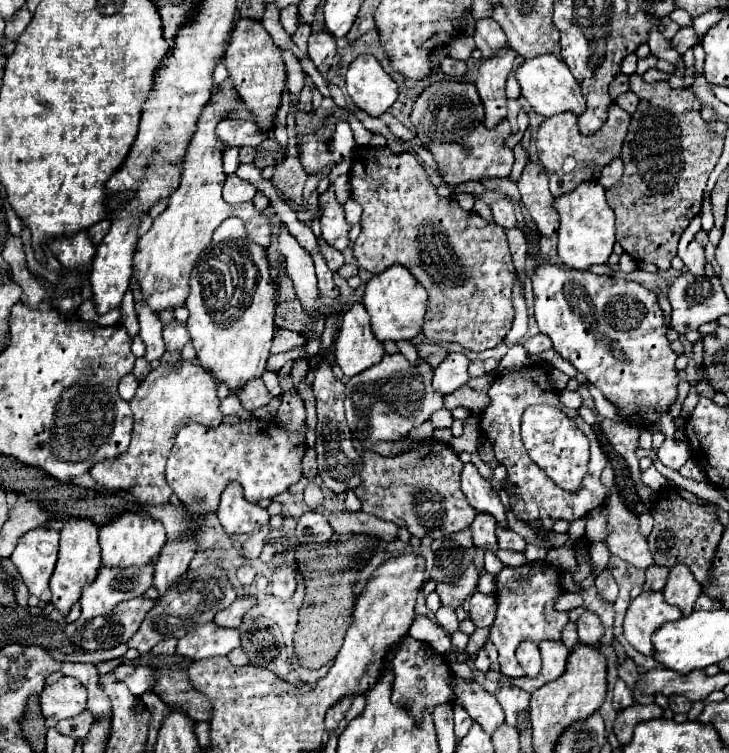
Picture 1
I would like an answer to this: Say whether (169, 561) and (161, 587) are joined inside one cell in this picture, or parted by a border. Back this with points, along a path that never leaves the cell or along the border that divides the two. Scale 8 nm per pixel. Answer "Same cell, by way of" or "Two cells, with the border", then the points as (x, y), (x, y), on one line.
Same cell, by way of (162, 575)

